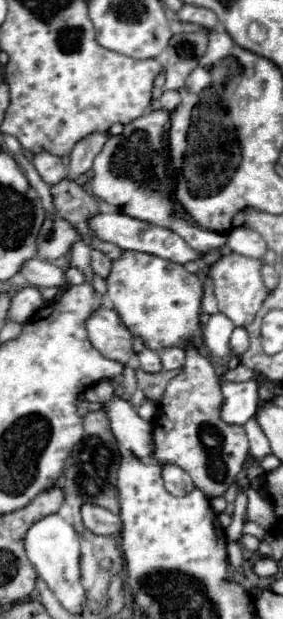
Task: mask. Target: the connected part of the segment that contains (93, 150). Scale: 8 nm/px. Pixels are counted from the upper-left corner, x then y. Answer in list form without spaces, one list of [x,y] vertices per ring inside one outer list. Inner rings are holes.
[[[91,133],[89,137],[83,137],[71,151],[71,161],[69,161],[69,181],[77,181],[79,175],[91,169],[95,155],[101,151],[101,147],[107,141],[107,133]]]

